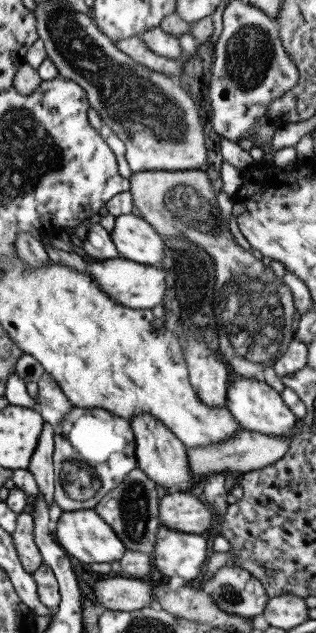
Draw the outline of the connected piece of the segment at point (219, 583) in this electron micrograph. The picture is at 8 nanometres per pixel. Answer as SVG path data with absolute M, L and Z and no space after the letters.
M238 565L222 566L200 588L216 601L221 611L239 617L261 615L268 600L260 582Z

